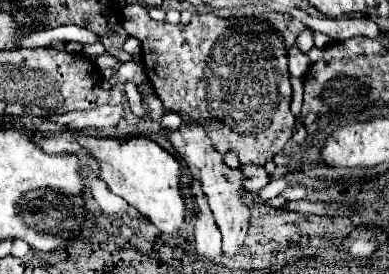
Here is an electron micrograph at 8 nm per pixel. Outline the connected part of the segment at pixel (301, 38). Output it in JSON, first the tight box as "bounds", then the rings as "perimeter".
{"bounds":[294,28,314,54],"perimeter":[[[306,28],[302,34],[298,34],[298,38],[296,38],[294,46],[298,46],[304,54],[314,46],[314,40],[312,40],[312,34],[310,34],[310,30],[308,30],[308,28]]]}

